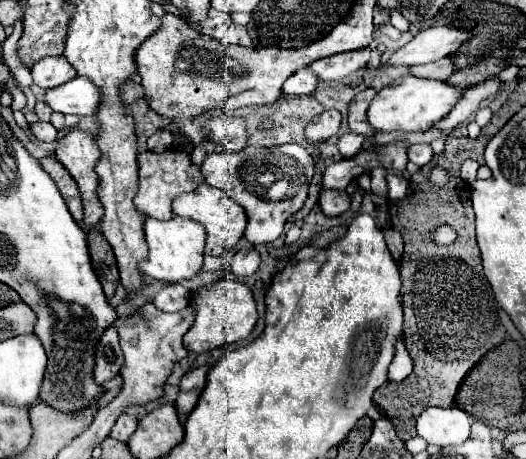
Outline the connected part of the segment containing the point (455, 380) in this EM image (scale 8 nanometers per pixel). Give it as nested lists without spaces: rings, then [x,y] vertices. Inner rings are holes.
[[[492,120],[492,122],[486,126],[486,130],[482,132],[482,136],[480,136],[478,140],[470,140],[470,138],[446,138],[446,148],[444,148],[444,152],[442,152],[442,154],[436,154],[436,156],[432,158],[432,162],[428,162],[426,166],[422,166],[422,168],[420,168],[410,180],[424,180],[424,184],[428,184],[426,180],[428,180],[432,168],[440,166],[440,168],[444,168],[446,174],[450,176],[450,182],[448,182],[446,186],[442,186],[442,188],[412,186],[404,200],[390,202],[390,226],[392,226],[394,230],[398,230],[398,232],[402,234],[402,240],[404,240],[404,254],[402,254],[402,258],[400,258],[400,274],[402,274],[402,306],[404,306],[404,344],[406,344],[406,350],[410,352],[410,356],[412,356],[412,360],[414,360],[414,372],[412,372],[406,380],[402,380],[400,384],[398,384],[398,382],[388,382],[388,384],[384,384],[384,386],[376,392],[376,394],[380,394],[380,398],[376,398],[374,402],[382,408],[384,416],[394,424],[394,428],[396,428],[396,432],[398,432],[398,436],[400,436],[402,440],[408,440],[408,438],[412,438],[412,436],[416,434],[416,422],[414,422],[414,420],[418,418],[418,414],[420,414],[426,406],[452,408],[452,406],[454,406],[454,396],[456,396],[456,390],[458,390],[462,378],[464,378],[464,376],[466,376],[466,374],[478,364],[478,360],[480,360],[488,350],[492,350],[494,346],[502,344],[504,338],[506,338],[506,330],[504,330],[504,326],[502,326],[502,322],[500,322],[500,316],[498,316],[498,302],[496,302],[496,298],[494,298],[494,294],[492,294],[492,286],[490,286],[490,282],[486,280],[486,276],[484,276],[484,272],[482,272],[480,250],[478,250],[478,246],[476,246],[476,234],[474,234],[474,212],[472,212],[472,202],[470,202],[470,186],[460,178],[460,166],[462,166],[462,162],[468,160],[468,158],[476,158],[476,154],[482,154],[482,152],[484,152],[484,146],[486,146],[486,140],[488,140],[488,130],[490,130],[490,136],[492,136],[502,124],[504,124],[504,122]],[[442,224],[448,224],[448,226],[452,226],[452,228],[456,230],[458,238],[456,238],[456,244],[454,244],[454,246],[436,246],[436,244],[432,242],[432,236],[430,236],[432,228],[434,228],[434,226],[442,226]]]

